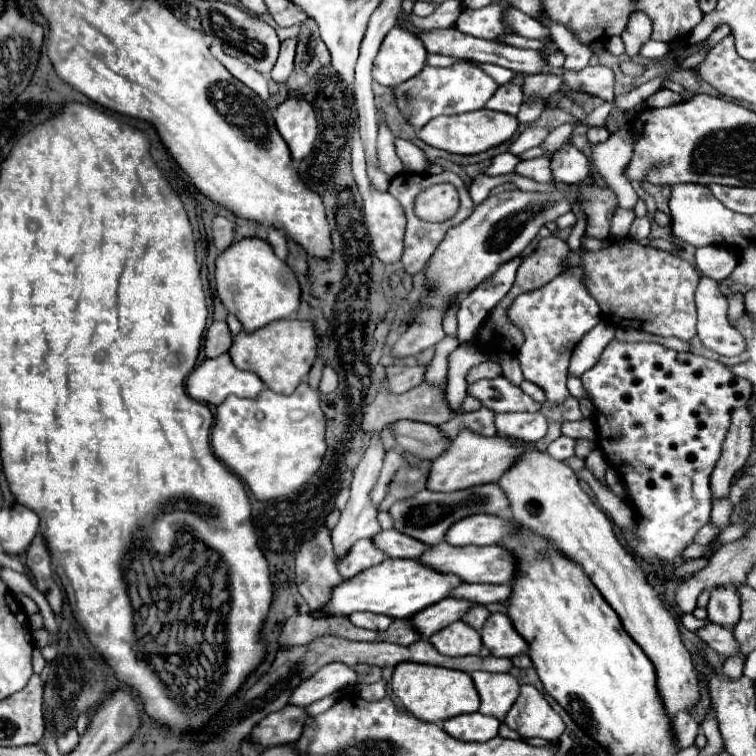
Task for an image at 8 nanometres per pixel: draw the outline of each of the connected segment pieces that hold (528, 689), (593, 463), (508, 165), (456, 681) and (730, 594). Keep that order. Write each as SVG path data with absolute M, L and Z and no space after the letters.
M521 686L521 694L505 718L507 726L523 738L557 740L565 724L535 686Z
M593 450L593 452L589 454L589 458L585 460L585 466L587 466L587 470L595 476L595 480L605 486L605 472L607 472L607 468L609 468L609 462L605 460L603 452L601 452L601 450Z
M499 154L493 158L491 166L489 166L489 174L493 176L499 176L499 174L511 174L515 172L515 166L521 162L519 156L513 156L513 154Z
M401 662L393 670L393 696L419 720L423 722L443 722L451 716L469 714L479 710L479 696L473 686L473 680L467 672L419 664L419 662Z
M739 584L717 586L711 590L711 600L707 604L709 620L719 626L733 628L741 618L741 598L739 598Z

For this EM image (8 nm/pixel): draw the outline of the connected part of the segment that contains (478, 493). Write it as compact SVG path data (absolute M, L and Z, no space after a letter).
M497 482L491 484L481 484L481 486L471 486L465 490L455 490L455 492L431 492L431 490L423 490L417 492L415 496L407 498L407 500L399 500L389 508L389 514L395 520L395 530L413 536L429 546L439 544L445 540L447 530L473 514L499 514L503 510L509 508L509 498L503 492L503 488Z

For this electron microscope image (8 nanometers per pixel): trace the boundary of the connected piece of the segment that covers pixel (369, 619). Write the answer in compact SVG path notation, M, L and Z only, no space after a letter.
M355 612L349 616L349 620L359 628L367 628L367 630L375 630L375 632L385 632L393 622L391 618L379 616L373 612Z

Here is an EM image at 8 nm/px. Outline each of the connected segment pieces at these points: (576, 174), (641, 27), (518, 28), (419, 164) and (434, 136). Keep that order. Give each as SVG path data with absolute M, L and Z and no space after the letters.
M565 146L551 160L551 170L553 170L553 180L555 182L575 184L575 182L587 180L591 176L591 162L575 146Z
M635 10L629 14L627 26L621 34L623 42L625 42L625 54L627 56L637 56L641 44L645 44L651 36L651 20L647 18L647 14L643 14L641 10Z
M507 8L507 10L503 12L503 24L505 24L511 32L515 32L515 34L519 34L519 36L525 36L525 38L547 40L547 36L549 36L549 32L547 32L535 18L523 14L523 12L517 10L517 8Z
M401 138L395 140L395 148L397 148L397 156L403 162L405 172L427 174L427 168L429 168L431 162L421 148L417 148L413 142L407 142L407 140L401 140Z
M483 108L483 110L467 112L467 114L439 116L421 128L417 132L417 138L433 148L447 150L453 154L479 154L479 152L485 152L493 146L499 146L501 142L507 142L513 136L513 132L517 130L517 126L519 126L519 122L515 116Z

